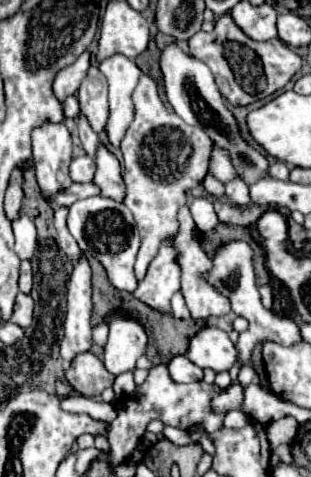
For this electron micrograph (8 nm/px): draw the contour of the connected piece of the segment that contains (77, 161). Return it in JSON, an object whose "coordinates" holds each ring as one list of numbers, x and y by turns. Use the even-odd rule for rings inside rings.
{"coordinates":[[82,155,82,157,74,157,70,163,70,177,76,183,88,183,94,179,94,171,96,171,96,163,92,157]]}

